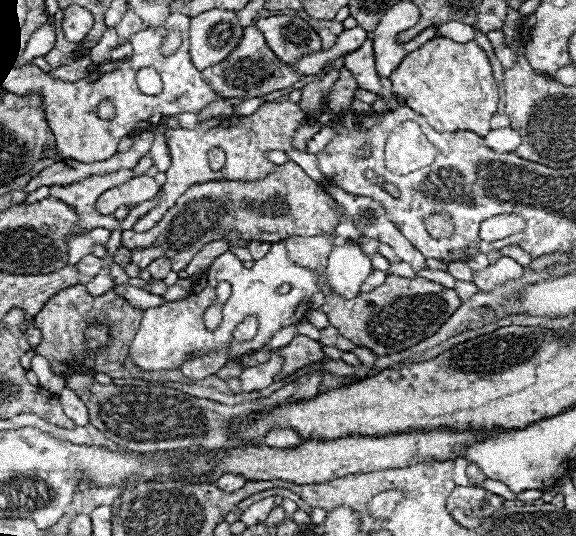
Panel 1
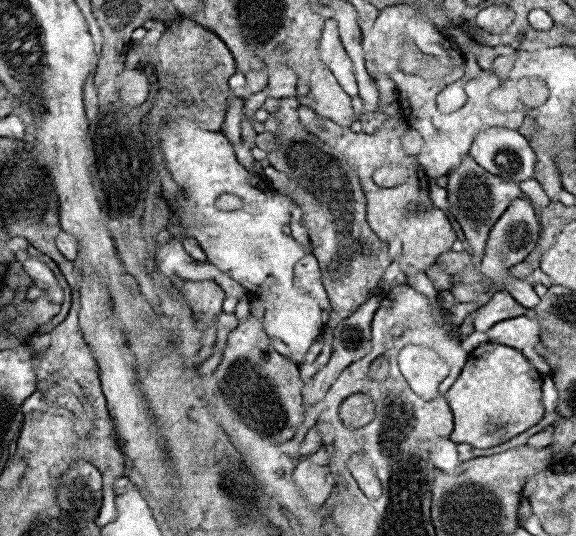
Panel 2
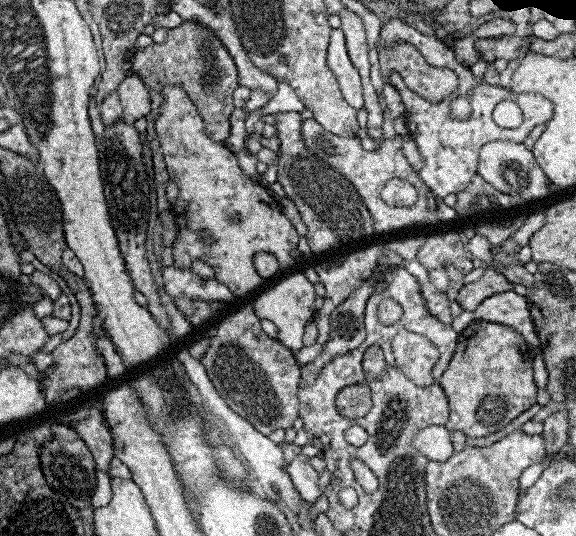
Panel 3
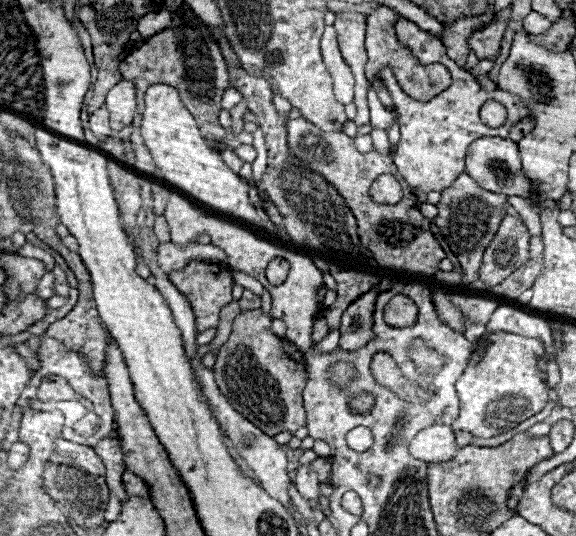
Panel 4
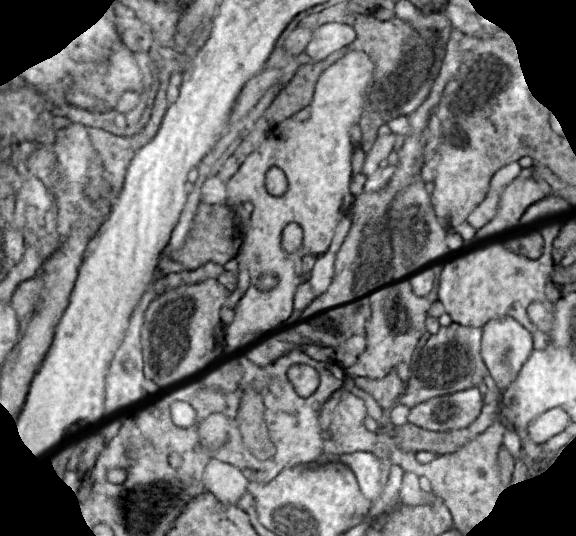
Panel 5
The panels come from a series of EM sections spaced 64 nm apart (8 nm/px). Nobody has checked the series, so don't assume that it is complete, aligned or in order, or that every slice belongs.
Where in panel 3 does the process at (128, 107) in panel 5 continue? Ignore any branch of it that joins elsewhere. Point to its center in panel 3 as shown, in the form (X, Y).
(43, 309)

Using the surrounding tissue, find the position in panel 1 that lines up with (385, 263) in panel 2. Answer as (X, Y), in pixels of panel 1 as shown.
(299, 171)

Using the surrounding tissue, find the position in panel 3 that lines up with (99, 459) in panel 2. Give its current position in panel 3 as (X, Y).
(90, 438)

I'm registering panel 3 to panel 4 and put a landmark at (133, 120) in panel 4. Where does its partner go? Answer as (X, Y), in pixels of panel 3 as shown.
(143, 118)

